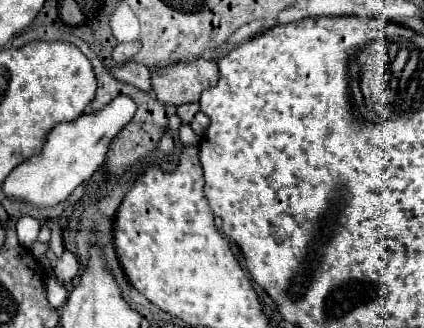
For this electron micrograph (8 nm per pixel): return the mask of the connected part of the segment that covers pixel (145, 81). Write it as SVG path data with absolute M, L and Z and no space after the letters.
M128 61L122 67L112 67L108 71L122 83L134 85L134 87L138 87L142 91L150 91L150 69L146 65L142 65L142 63Z

